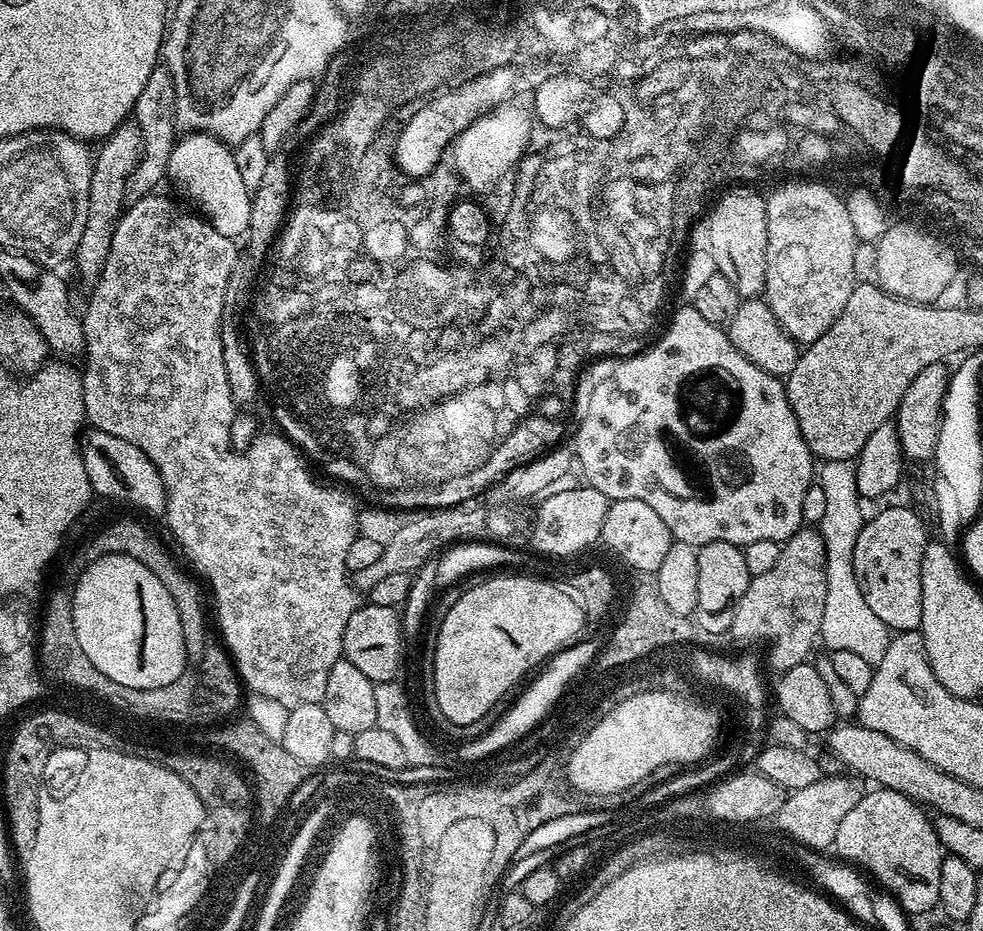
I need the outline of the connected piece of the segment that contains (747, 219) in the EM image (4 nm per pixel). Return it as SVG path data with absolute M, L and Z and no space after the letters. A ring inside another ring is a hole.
M732 186L707 213L708 241L716 271L729 279L741 298L756 298L766 282L766 200L752 186ZM712 212L712 213L711 213Z

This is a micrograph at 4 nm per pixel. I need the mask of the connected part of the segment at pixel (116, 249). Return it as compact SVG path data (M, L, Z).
M149 194L139 199L133 199L131 203L123 209L123 213L119 220L117 220L116 227L113 230L113 240L110 242L110 250L109 254L106 255L104 269L100 272L100 276L97 277L94 283L92 297L88 300L88 309L82 312L82 323L84 325L84 355L82 357L82 363L84 363L84 368L82 367L82 379L84 381L84 415L87 423L91 425L91 427L97 428L98 430L106 430L106 434L114 434L118 438L126 438L126 442L134 442L134 446L142 449L146 454L146 458L150 458L150 462L154 462L154 466L160 471L160 477L164 480L164 491L166 493L168 528L172 531L173 538L180 543L181 550L192 559L193 566L208 579L208 584L212 587L212 596L216 599L216 616L220 619L220 632L224 635L225 640L223 640L223 643L226 645L227 651L234 661L235 669L239 673L240 680L243 681L247 687L249 684L249 686L256 691L253 693L255 693L257 697L272 700L276 704L283 704L285 709L296 708L299 704L319 704L323 701L324 695L326 694L326 678L330 678L330 670L334 667L334 662L342 659L342 653L344 651L344 627L346 626L346 622L350 622L350 614L354 614L354 610L358 610L362 603L361 593L357 591L353 581L346 575L346 569L344 567L346 554L350 554L350 542L354 542L358 535L358 508L352 505L342 493L335 492L332 488L323 488L323 486L308 473L307 466L300 461L300 458L302 459L301 450L283 434L275 434L276 436L257 435L254 443L251 444L245 452L238 452L232 447L232 443L230 442L230 422L234 415L234 405L232 395L230 394L230 382L226 382L226 366L222 366L220 319L222 318L222 306L226 298L226 282L230 282L230 274L238 267L235 248L237 245L230 238L226 238L226 234L218 234L218 230L214 230L214 226L208 223L203 215L197 214L195 211L192 211L193 213L187 212L186 209L179 208L170 197L158 195L159 194Z

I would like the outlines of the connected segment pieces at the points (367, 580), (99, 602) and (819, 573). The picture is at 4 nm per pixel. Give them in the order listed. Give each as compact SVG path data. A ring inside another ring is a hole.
M457 506L454 508L433 508L424 510L421 516L416 516L413 520L405 519L397 530L396 535L392 538L388 545L384 546L382 558L378 558L378 562L374 562L374 566L366 566L360 572L355 573L354 584L361 593L368 593L381 578L387 578L389 574L416 574L416 571L427 562L431 561L441 550L447 550L454 544L461 542L471 542L473 544L502 544L505 546L523 545L526 540L526 524L519 520L516 516L511 516L507 507L489 507L479 506L480 508L472 508L476 506Z
M126 554L100 556L75 580L72 598L74 630L82 646L82 654L86 654L90 662L106 674L106 678L134 691L164 687L168 680L175 678L178 664L182 662L179 655L184 642L182 622L178 618L174 598L170 598L166 586L158 582L158 574L154 574L154 570L146 570L142 562Z
M813 527L801 528L790 539L783 541L778 561L769 573L753 576L746 593L742 594L731 619L729 637L744 644L768 644L768 662L775 673L785 672L793 666L803 664L814 644L819 639L823 607L826 598L825 542Z

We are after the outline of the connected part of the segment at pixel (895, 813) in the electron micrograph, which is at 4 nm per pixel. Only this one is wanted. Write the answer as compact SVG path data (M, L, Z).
M876 786L871 790L873 792L865 791L858 806L842 818L834 845L835 855L867 873L906 913L935 909L940 902L938 878L942 876L945 853L929 813L916 801L889 788Z

